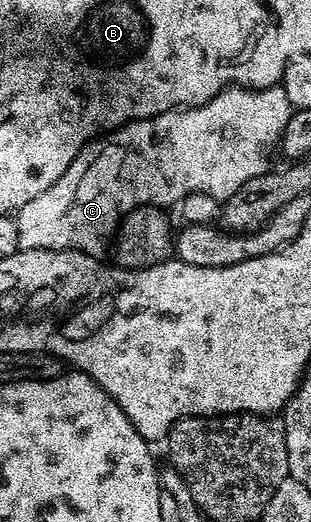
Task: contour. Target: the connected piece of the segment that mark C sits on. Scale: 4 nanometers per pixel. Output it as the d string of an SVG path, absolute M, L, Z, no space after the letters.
M231 85L225 91L221 91L216 97L212 97L204 105L199 107L187 107L185 109L175 109L166 111L162 115L153 115L150 119L134 119L131 123L125 123L123 127L119 127L89 143L79 155L72 161L72 165L68 165L68 169L60 177L60 181L56 181L48 189L44 189L44 193L39 193L37 197L32 197L32 201L28 201L28 205L21 207L16 213L16 220L19 229L19 251L83 251L85 255L95 257L105 256L108 248L111 246L112 240L117 232L118 224L121 223L123 216L130 211L135 211L138 207L145 207L150 204L167 205L166 203L181 204L182 199L190 194L195 185L200 185L200 189L204 193L208 193L212 197L225 201L228 197L232 197L240 188L248 181L252 181L252 177L260 177L265 171L271 170L270 163L270 146L277 144L282 136L286 133L286 126L290 123L292 108L288 99L288 93L285 86L276 87L260 87L251 89L248 87L240 87Z

